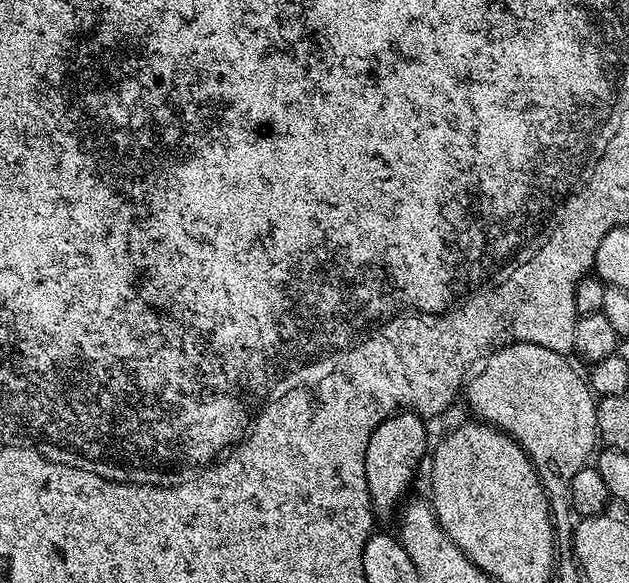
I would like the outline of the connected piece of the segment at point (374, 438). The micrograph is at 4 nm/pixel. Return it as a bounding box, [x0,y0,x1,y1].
[365,411,427,518]

